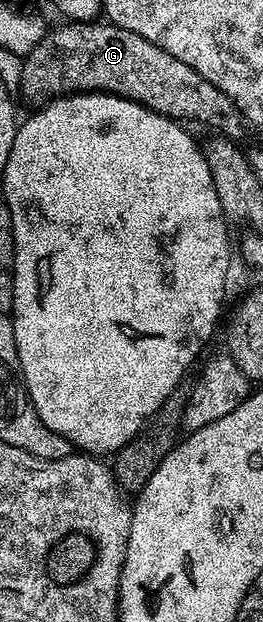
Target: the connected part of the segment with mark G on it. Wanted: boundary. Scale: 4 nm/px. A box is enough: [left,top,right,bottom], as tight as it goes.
[20,22,246,142]

